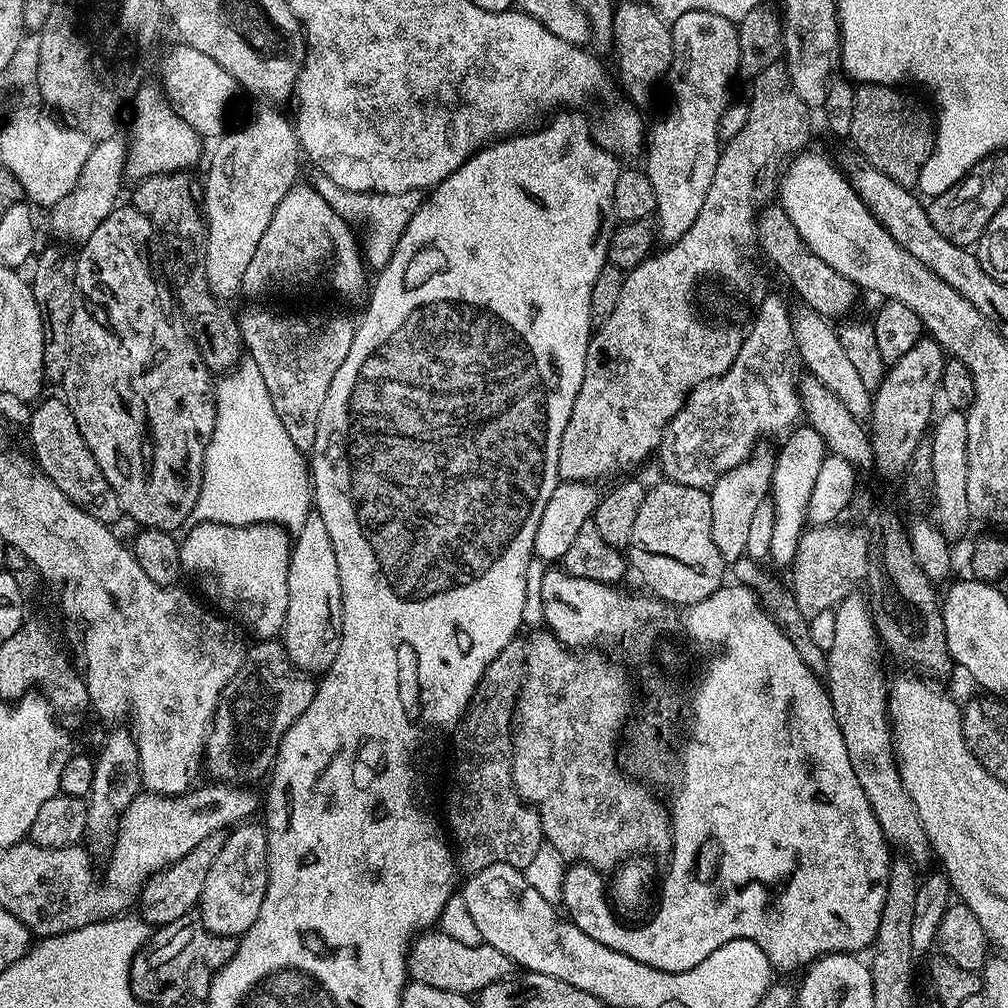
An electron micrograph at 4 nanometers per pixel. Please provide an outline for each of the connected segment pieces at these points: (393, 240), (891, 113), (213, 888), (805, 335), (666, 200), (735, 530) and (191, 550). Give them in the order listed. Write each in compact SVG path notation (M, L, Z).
M313 171L310 183L326 202L334 209L343 220L347 220L353 226L364 223L368 227L368 245L365 243L362 248L363 255L366 257L366 264L369 269L379 270L390 262L406 226L410 222L412 215L419 210L422 203L422 196L419 192L403 192L395 196L385 192L355 192L354 190L342 190L326 174Z
M862 84L855 87L853 125L849 141L854 142L857 152L875 169L886 174L893 182L904 188L915 187L920 180L922 166L935 148L935 123L931 113L910 97L900 93L897 87L886 84Z
M256 822L241 823L225 835L222 850L218 850L218 858L206 874L206 886L202 886L199 918L206 930L219 936L239 938L248 932L258 918L258 910L262 910L262 898L266 898L268 834L259 823L252 823Z
M798 307L792 312L792 329L796 339L796 351L800 357L801 365L809 368L811 379L822 382L830 394L834 394L858 418L864 418L872 411L873 393L862 386L862 381L857 375L857 369L846 358L845 351L839 342L838 328L831 319L816 313L812 308Z
M690 10L678 19L671 21L672 30L672 64L668 67L666 84L672 87L676 95L676 108L672 108L661 120L651 121L646 132L646 155L643 157L643 171L648 173L650 186L654 186L656 210L654 228L664 239L665 245L678 242L690 226L694 226L694 218L698 218L698 210L702 210L702 202L706 202L706 190L710 190L710 178L714 178L714 125L722 118L724 109L729 107L728 83L740 71L740 43L736 33L737 25L733 21L722 18L722 14L710 14L706 10Z
M753 451L746 462L734 466L710 489L710 535L714 538L714 546L718 546L718 554L722 554L725 565L731 566L746 556L746 537L750 530L752 515L758 506L769 497L772 487L772 471L776 465L775 455L770 451Z
M196 522L191 528L188 537L179 541L181 573L185 577L193 576L197 586L225 617L245 624L256 638L279 637L284 631L288 605L286 578L288 559L292 557L289 533L278 524L247 524L235 528Z

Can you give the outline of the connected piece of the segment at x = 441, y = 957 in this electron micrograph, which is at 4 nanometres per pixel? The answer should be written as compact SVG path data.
M439 930L419 933L408 950L408 976L415 983L466 997L478 994L486 986L490 986L490 982L507 980L513 972L512 960L494 946L483 942L478 946L466 946L466 942L458 942L458 938L450 938L450 934Z

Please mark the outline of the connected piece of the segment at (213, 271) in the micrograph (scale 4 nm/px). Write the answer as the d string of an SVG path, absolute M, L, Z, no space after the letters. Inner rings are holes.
M264 107L268 108L258 109L249 124L233 132L231 129L215 141L208 177L204 184L202 180L202 211L208 226L206 282L210 282L210 290L221 302L241 295L254 250L258 250L258 242L262 242L262 234L266 234L278 202L297 183L300 160L302 164L293 121L289 117L287 120L275 107Z

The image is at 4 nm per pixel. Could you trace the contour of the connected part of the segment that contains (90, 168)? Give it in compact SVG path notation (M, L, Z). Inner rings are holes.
M117 134L97 140L90 150L90 158L86 158L86 166L82 166L82 174L78 174L78 182L62 202L50 209L52 216L52 232L57 241L73 240L76 246L83 245L85 240L102 226L105 218L118 207L116 200L120 196L120 176L125 175L124 163L128 161L128 145L123 135Z

